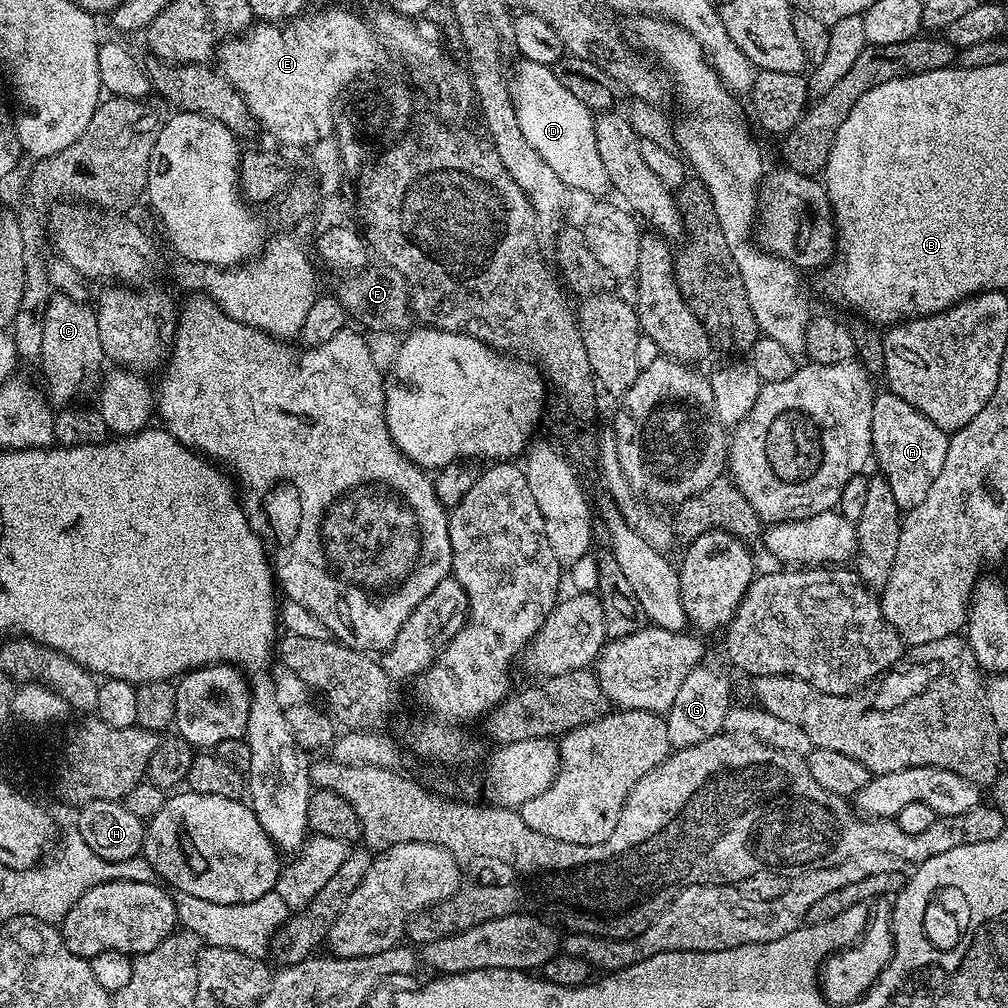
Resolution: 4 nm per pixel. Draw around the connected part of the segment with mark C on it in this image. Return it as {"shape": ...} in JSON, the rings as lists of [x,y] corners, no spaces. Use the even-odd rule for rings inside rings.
{"shape":[[[61,294],[53,295],[46,306],[42,350],[38,358],[40,362],[44,362],[44,368],[48,371],[46,395],[53,405],[71,405],[79,401],[76,399],[83,392],[90,391],[92,387],[93,391],[102,376],[100,363],[105,363],[106,360],[93,305]]]}

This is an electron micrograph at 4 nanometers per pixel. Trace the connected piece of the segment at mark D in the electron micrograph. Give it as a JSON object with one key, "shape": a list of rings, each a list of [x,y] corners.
{"shape":[[[517,59],[511,69],[510,83],[518,126],[543,162],[573,193],[585,192],[592,196],[588,198],[603,197],[610,185],[606,166],[602,166],[602,158],[598,158],[593,113],[558,82],[553,69],[547,64]]]}

